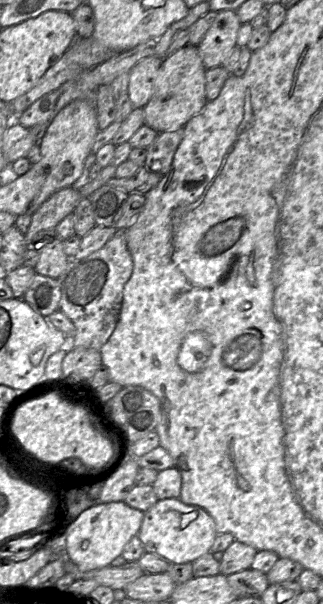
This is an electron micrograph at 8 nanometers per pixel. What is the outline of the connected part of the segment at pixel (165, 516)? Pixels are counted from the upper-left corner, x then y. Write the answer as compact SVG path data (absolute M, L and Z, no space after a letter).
M180 498L159 499L144 513L137 534L145 552L153 553L174 564L192 563L210 552L217 536L213 517L203 508L188 505Z

